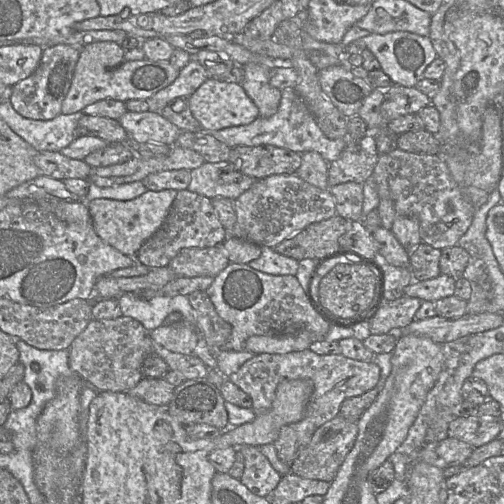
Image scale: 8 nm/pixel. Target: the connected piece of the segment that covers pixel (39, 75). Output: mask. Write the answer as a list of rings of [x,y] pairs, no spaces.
[[[57,44],[43,48],[41,60],[35,71],[12,86],[9,101],[16,112],[35,120],[50,120],[59,115],[63,100],[72,83],[80,50],[81,48],[68,44]]]

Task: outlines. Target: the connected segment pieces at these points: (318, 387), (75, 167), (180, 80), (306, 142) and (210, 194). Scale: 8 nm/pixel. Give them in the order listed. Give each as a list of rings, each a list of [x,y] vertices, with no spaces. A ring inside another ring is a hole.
[[[308,348],[285,354],[257,354],[228,379],[252,398],[251,408],[256,416],[271,408],[277,386],[284,379],[308,380],[312,384],[312,394],[303,419],[283,426],[274,442],[279,459],[291,465],[307,446],[313,433],[339,415],[340,406],[345,399],[360,396],[377,385],[380,372],[380,367],[373,362],[350,359],[341,353],[320,355]]]
[[[39,151],[35,164],[42,175],[57,180],[88,179],[91,167],[83,160],[71,159],[56,151]]]
[[[191,58],[179,70],[177,78],[170,85],[146,100],[149,111],[161,113],[163,108],[172,100],[192,95],[208,78],[208,73],[204,67],[195,58]]]
[[[293,88],[281,90],[281,100],[277,112],[268,117],[258,117],[247,125],[224,128],[213,133],[215,137],[230,148],[237,146],[272,145],[298,152],[315,151],[327,161],[337,159],[347,144],[349,136],[338,139],[327,138],[318,126],[315,117],[303,99]]]
[[[227,162],[207,163],[190,171],[187,190],[209,199],[224,197],[230,200],[249,189],[257,180],[232,168]]]

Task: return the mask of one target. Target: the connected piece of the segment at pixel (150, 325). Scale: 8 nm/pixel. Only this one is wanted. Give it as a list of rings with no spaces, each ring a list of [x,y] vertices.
[[[125,293],[117,299],[122,315],[137,320],[148,332],[161,326],[165,318],[174,312],[181,313],[182,320],[198,330],[195,311],[186,296],[157,296],[142,299],[138,293]]]

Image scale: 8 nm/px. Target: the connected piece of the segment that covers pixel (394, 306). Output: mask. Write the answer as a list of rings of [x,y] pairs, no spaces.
[[[401,296],[384,301],[375,317],[365,325],[371,334],[401,331],[415,319],[415,313],[423,301],[419,298]]]

